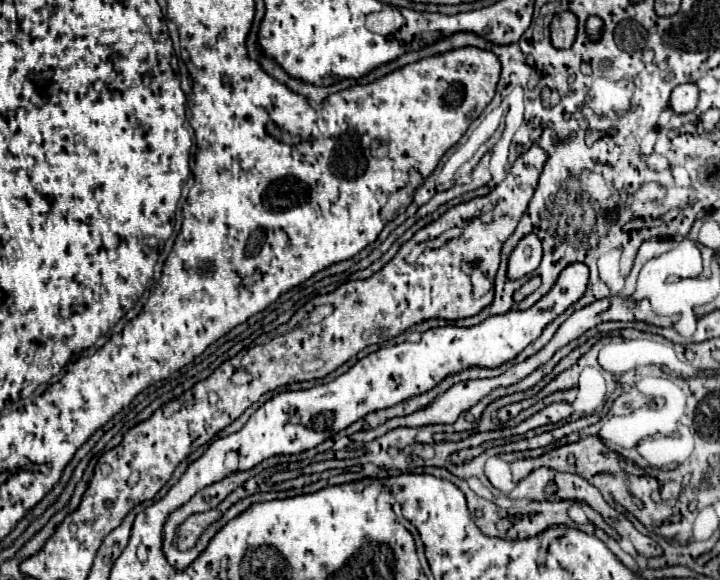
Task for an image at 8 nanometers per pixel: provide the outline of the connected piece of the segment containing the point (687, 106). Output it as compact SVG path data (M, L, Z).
M680 84L680 88L672 90L670 96L670 108L676 114L688 114L698 104L698 88L696 84Z

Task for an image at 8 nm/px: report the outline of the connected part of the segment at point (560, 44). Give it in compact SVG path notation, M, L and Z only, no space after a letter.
M572 12L556 14L550 24L552 46L554 48L570 48L576 38L576 26L578 26L578 20Z

